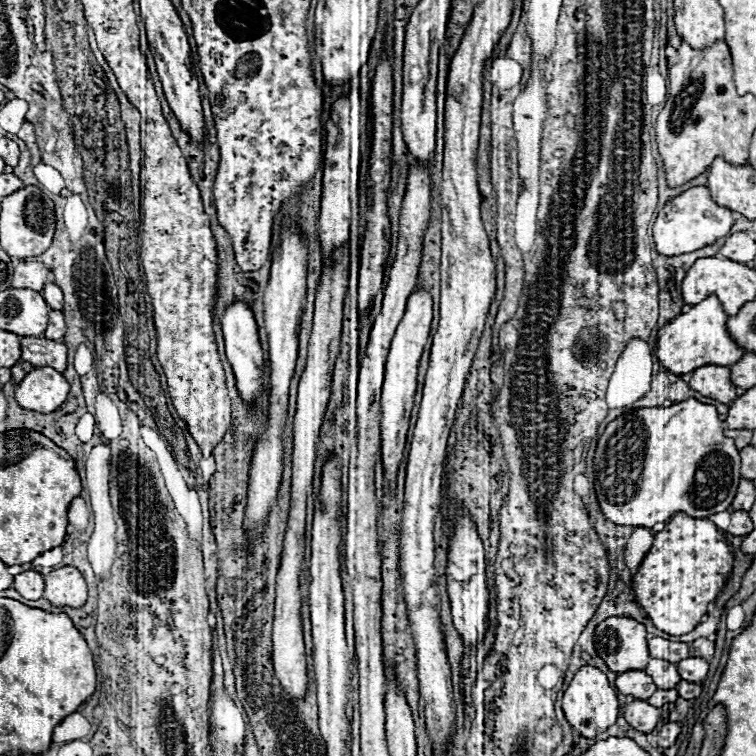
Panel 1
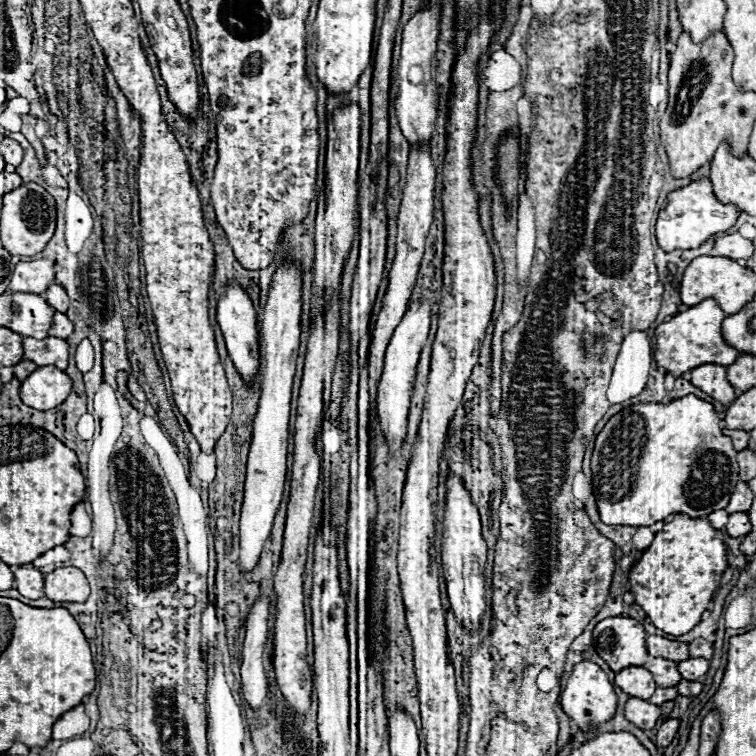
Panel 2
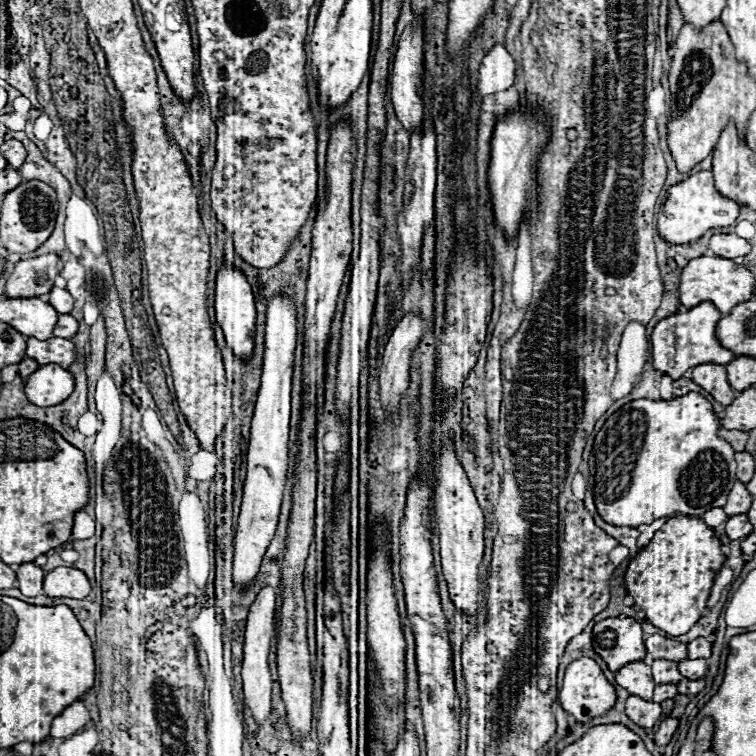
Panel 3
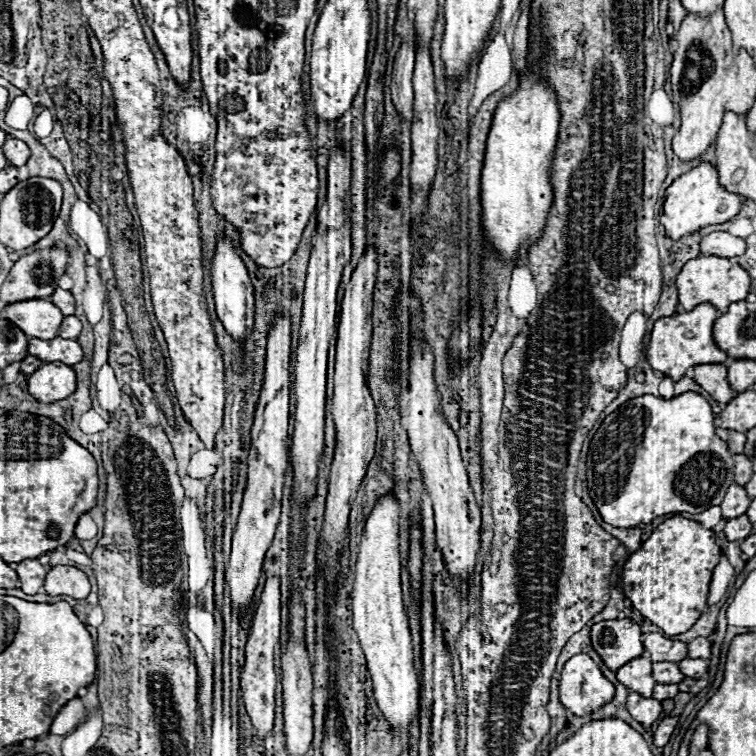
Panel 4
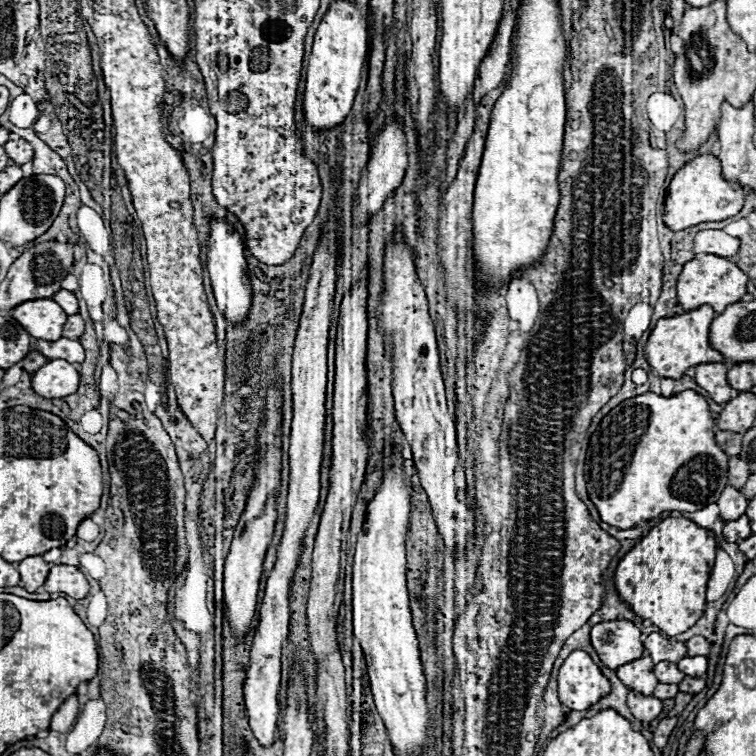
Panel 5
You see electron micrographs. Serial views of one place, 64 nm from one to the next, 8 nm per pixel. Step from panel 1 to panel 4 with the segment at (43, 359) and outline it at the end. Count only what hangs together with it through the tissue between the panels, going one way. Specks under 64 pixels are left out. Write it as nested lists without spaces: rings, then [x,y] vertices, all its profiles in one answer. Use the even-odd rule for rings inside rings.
[[[30,338],[28,354],[40,356],[40,360],[44,360],[44,362],[64,360],[64,364],[68,364],[68,366],[78,364],[84,356],[80,344],[76,340],[68,340],[68,338],[54,338],[54,340]]]

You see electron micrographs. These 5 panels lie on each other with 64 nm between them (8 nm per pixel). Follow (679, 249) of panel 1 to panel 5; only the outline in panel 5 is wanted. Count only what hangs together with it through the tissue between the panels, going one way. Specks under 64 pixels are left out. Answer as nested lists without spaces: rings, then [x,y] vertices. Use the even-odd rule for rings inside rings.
[[[698,154],[688,160],[672,178],[664,202],[663,221],[672,230],[684,230],[700,222],[720,222],[740,212],[744,204],[744,190],[738,182],[722,176],[722,166],[714,154]]]

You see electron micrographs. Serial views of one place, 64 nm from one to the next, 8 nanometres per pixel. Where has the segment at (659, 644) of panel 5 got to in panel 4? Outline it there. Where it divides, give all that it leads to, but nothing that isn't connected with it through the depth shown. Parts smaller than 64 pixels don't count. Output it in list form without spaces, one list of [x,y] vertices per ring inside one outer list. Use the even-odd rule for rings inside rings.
[[[648,634],[644,638],[644,648],[650,654],[652,662],[680,662],[688,656],[684,642],[664,638],[662,634]]]

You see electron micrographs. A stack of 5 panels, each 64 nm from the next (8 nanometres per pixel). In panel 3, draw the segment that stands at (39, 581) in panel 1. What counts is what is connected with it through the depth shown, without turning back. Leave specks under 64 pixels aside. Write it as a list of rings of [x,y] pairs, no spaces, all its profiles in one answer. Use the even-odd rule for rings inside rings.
[[[24,562],[18,566],[16,574],[18,574],[18,584],[20,584],[18,588],[24,596],[34,598],[42,592],[42,582],[44,582],[46,572],[40,566],[36,566],[34,562]]]

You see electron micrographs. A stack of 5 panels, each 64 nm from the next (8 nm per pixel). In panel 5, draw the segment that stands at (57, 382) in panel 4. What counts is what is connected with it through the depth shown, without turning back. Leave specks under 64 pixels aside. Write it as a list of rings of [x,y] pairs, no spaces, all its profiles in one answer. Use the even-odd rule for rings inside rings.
[[[50,360],[46,366],[34,372],[32,388],[44,398],[60,398],[76,392],[80,382],[78,370],[66,360]]]

